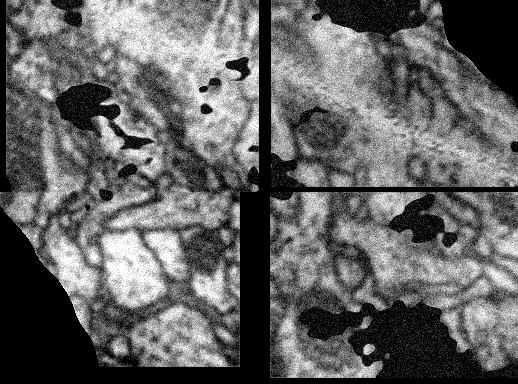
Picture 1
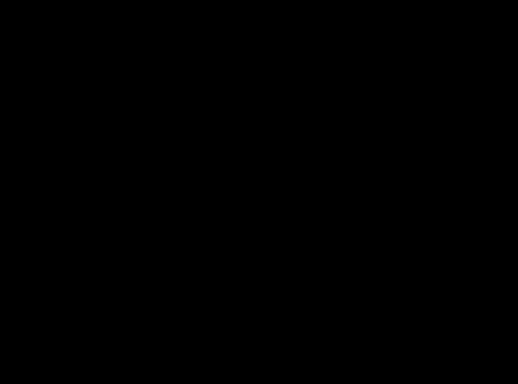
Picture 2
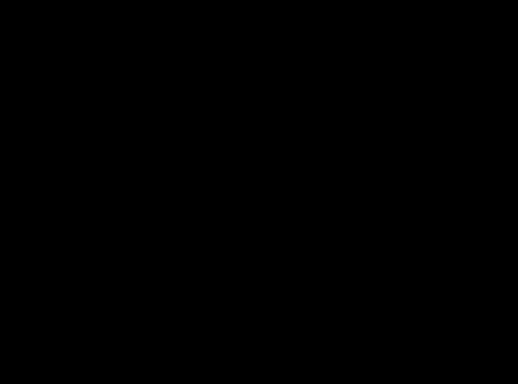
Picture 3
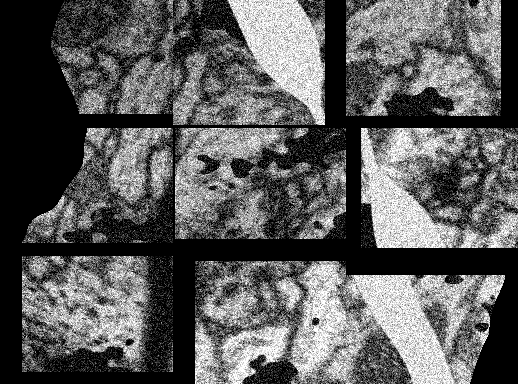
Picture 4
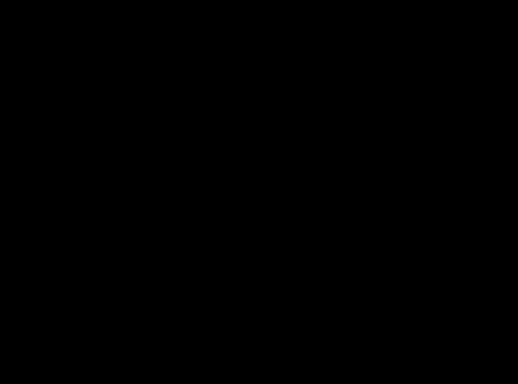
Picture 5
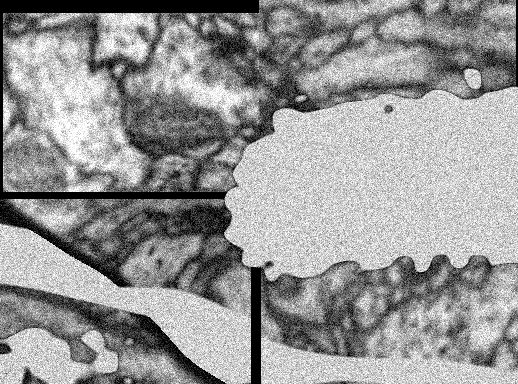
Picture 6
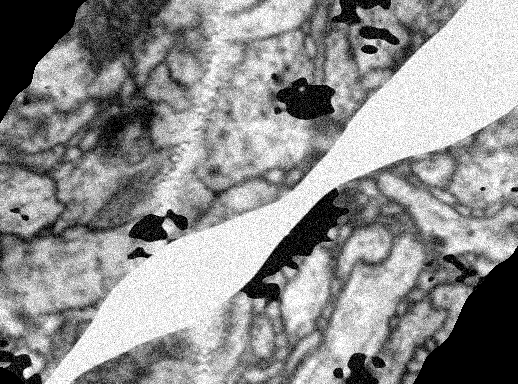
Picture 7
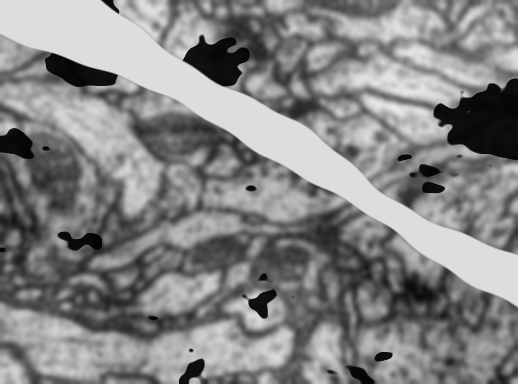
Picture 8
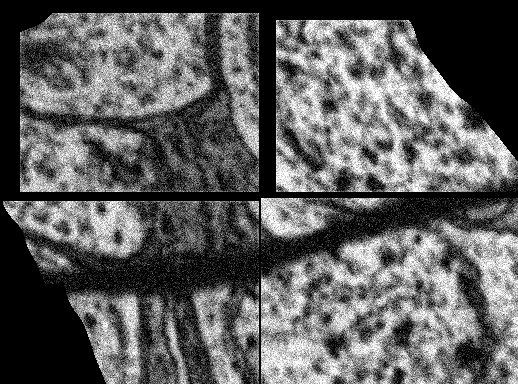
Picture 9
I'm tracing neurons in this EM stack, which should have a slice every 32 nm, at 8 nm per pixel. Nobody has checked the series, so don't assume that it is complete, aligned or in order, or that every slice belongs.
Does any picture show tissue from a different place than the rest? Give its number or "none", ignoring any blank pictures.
9

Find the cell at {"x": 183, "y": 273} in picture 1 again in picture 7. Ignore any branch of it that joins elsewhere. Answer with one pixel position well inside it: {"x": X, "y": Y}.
{"x": 371, "y": 242}

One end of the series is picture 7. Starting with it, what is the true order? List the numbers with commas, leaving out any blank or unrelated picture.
7, 8, 6, 4, 1

